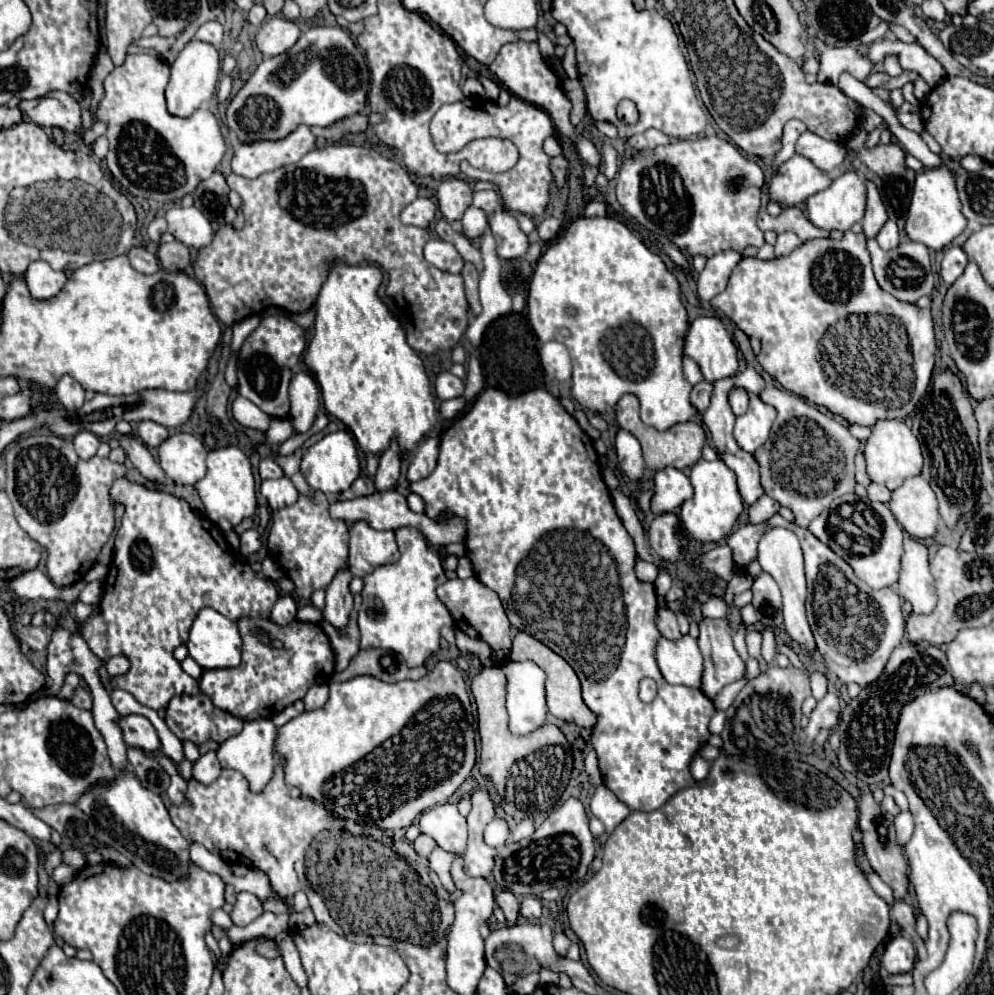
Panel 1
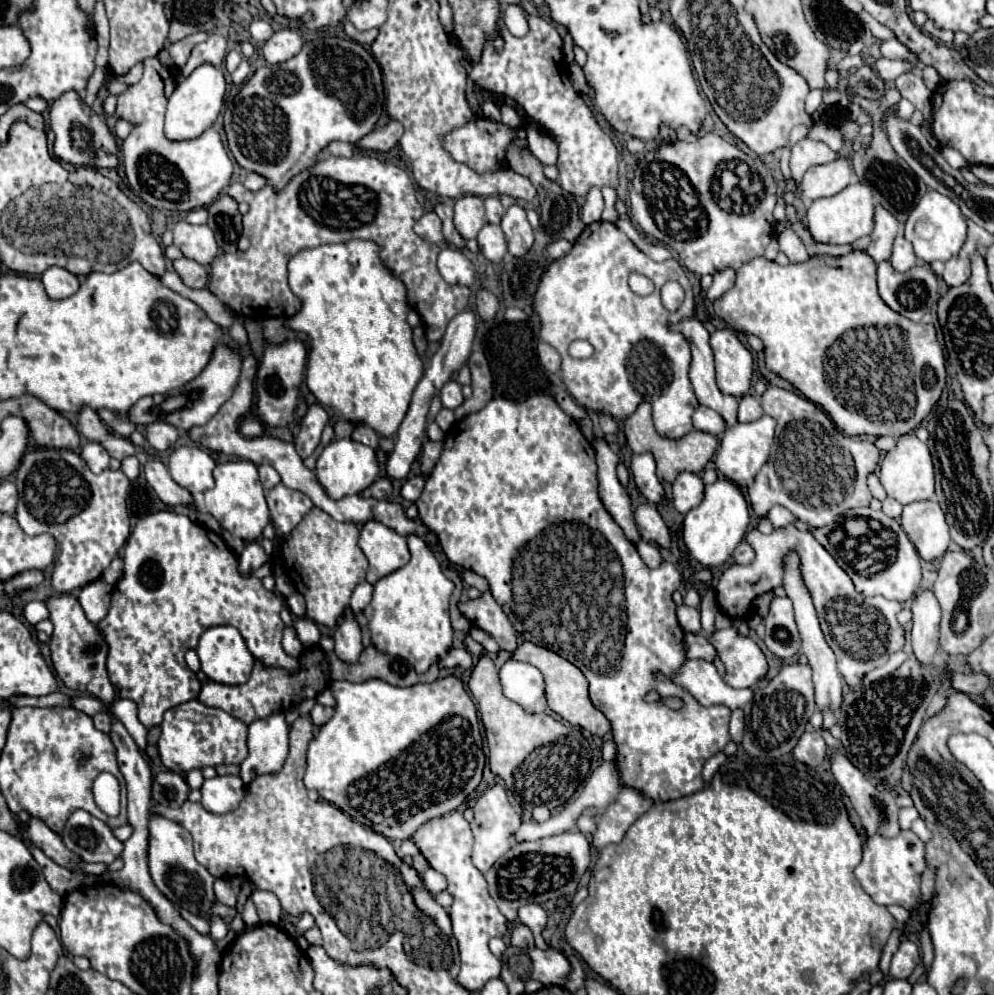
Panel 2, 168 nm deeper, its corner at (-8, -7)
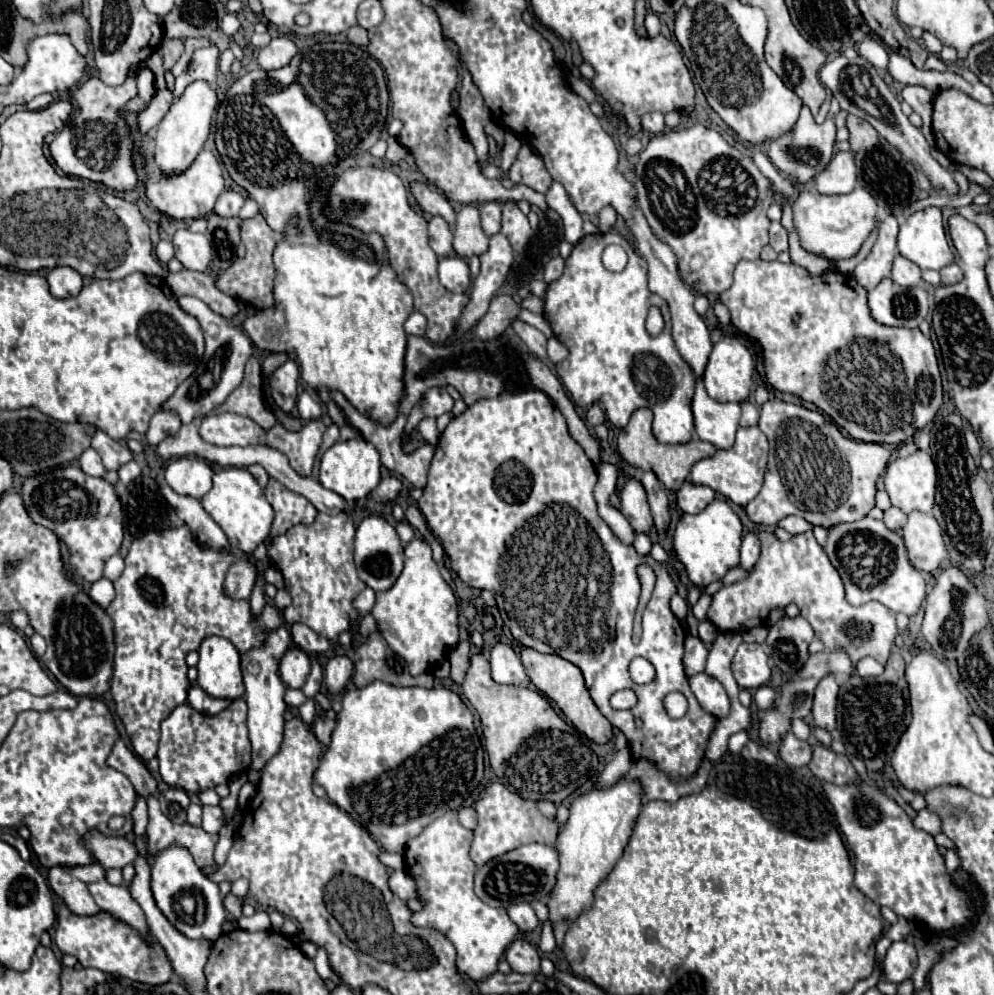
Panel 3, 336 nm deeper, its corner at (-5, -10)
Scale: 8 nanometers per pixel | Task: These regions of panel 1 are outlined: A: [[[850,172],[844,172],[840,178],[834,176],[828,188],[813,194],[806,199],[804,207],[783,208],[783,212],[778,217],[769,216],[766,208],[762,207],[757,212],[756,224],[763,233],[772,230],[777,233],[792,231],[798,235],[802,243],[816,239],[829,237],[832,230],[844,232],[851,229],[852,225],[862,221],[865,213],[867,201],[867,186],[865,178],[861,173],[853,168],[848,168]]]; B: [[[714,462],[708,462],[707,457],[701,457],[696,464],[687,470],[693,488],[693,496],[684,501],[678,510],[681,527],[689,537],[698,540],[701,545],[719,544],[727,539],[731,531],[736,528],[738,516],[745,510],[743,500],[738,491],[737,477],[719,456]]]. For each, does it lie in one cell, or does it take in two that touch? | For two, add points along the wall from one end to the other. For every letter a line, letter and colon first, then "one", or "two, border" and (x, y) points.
A: two, border (803, 207), (807, 217), (815, 225), (829, 231)
B: one

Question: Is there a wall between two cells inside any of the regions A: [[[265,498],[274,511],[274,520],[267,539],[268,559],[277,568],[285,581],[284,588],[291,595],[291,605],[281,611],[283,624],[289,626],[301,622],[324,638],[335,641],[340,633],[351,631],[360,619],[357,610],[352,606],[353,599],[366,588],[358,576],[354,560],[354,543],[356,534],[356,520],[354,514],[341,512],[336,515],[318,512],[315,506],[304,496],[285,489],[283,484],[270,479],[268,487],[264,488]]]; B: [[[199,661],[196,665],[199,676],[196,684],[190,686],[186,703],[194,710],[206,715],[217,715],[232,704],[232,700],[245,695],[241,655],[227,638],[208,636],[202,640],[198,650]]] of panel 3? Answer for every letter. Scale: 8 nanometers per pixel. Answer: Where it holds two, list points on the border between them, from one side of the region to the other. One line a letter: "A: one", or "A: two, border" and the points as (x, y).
A: two, border (318, 512), (310, 523), (296, 523), (289, 527), (270, 546)
B: two, border (196, 684), (212, 697), (222, 697), (231, 701)

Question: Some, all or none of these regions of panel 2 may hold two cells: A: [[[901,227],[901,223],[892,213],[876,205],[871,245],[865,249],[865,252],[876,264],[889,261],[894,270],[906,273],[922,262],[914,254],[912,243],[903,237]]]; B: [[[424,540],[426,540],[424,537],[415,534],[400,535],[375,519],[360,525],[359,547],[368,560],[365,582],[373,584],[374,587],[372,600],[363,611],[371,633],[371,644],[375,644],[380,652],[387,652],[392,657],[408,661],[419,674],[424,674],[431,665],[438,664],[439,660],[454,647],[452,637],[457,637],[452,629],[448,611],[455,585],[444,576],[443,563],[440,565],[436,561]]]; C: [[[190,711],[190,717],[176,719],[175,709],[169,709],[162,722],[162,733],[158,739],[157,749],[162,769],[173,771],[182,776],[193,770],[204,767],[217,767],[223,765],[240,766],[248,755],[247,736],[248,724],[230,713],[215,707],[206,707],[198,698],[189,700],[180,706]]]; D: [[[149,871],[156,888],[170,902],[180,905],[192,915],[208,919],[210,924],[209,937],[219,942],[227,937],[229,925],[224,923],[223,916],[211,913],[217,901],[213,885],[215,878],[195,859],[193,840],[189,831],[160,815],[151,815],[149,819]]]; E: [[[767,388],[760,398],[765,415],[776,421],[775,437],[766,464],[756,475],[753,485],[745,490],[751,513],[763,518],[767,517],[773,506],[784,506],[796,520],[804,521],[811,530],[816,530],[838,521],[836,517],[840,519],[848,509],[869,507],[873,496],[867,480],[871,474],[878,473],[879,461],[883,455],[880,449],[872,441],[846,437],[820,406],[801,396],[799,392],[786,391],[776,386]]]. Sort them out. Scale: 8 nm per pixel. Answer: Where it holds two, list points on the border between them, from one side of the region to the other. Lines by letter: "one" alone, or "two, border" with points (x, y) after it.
A: two, border (900, 231), (892, 243), (889, 260)
B: two, border (407, 536), (406, 546), (410, 553), (407, 562), (373, 584)
C: one
D: one
E: one

